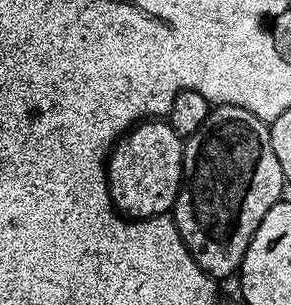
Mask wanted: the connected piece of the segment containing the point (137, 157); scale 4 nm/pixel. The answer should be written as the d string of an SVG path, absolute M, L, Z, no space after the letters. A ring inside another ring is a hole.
M141 121L127 135L121 135L116 146L112 148L111 155L108 156L108 192L112 198L112 206L119 214L129 219L149 219L155 215L167 215L175 208L180 185L184 181L184 145L185 140L178 133L174 133L174 129L166 121Z

